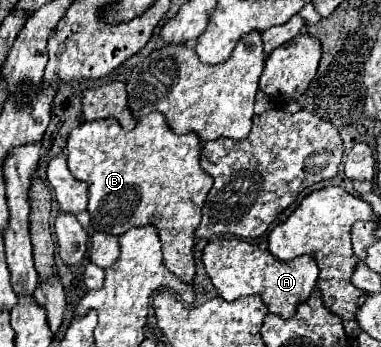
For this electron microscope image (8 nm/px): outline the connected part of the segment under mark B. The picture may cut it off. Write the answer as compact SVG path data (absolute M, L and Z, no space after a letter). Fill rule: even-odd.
M151 112L149 116L143 116L129 132L125 132L121 124L117 124L117 120L83 122L69 134L65 150L71 174L77 180L87 182L89 186L87 212L91 214L91 230L121 236L133 226L157 226L163 244L165 266L183 282L191 282L195 274L193 238L201 222L201 208L205 204L209 188L213 186L213 178L201 168L201 140L197 140L193 132L177 136L169 128L169 124L165 124L165 116L161 116L161 112Z

